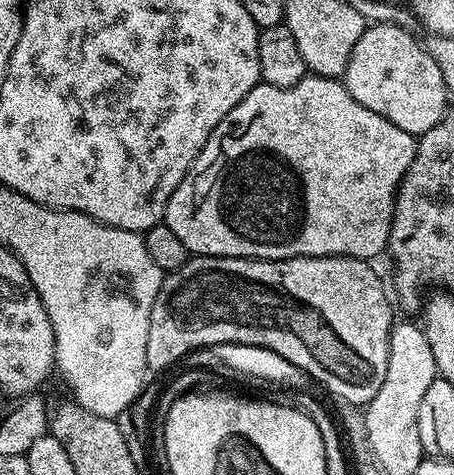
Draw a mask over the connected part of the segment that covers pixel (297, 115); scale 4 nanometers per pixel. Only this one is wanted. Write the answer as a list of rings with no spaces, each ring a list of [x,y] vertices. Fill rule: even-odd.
[[[307,74],[294,87],[277,87],[267,83],[257,83],[212,129],[212,137],[200,149],[200,153],[194,158],[194,164],[188,169],[184,181],[176,185],[176,193],[166,206],[166,218],[164,220],[168,229],[180,237],[180,241],[186,246],[191,256],[211,255],[212,257],[228,257],[229,259],[291,259],[292,257],[328,257],[329,255],[343,255],[353,259],[365,259],[374,261],[378,254],[387,250],[390,241],[390,229],[394,216],[394,199],[398,196],[398,186],[402,178],[408,173],[408,169],[414,160],[416,150],[415,136],[404,133],[404,129],[396,129],[392,121],[388,121],[380,113],[372,113],[372,109],[364,109],[352,93],[348,93],[345,82],[341,78],[329,79],[323,75]]]

